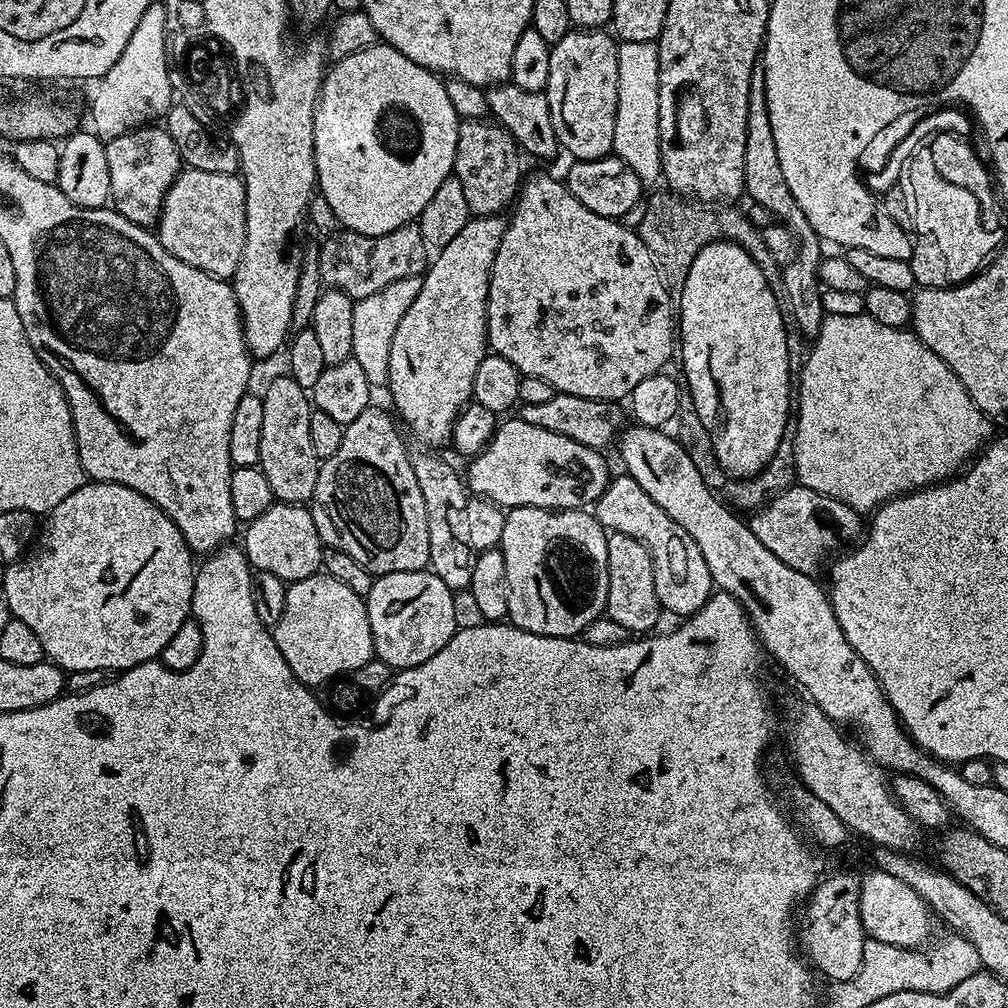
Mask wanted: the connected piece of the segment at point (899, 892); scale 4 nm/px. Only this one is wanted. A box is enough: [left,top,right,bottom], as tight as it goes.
[860,870,933,949]

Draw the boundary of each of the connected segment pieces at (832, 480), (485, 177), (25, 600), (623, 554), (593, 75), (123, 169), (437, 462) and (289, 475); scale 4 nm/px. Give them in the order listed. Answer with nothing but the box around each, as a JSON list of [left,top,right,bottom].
[[791,314,994,514],[454,119,522,216],[2,482,197,674],[606,532,662,634],[546,30,618,161],[104,126,182,226],[411,450,477,590],[259,374,321,505]]

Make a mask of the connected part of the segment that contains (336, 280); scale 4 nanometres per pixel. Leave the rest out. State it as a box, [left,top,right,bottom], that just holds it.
[318,223,430,302]

